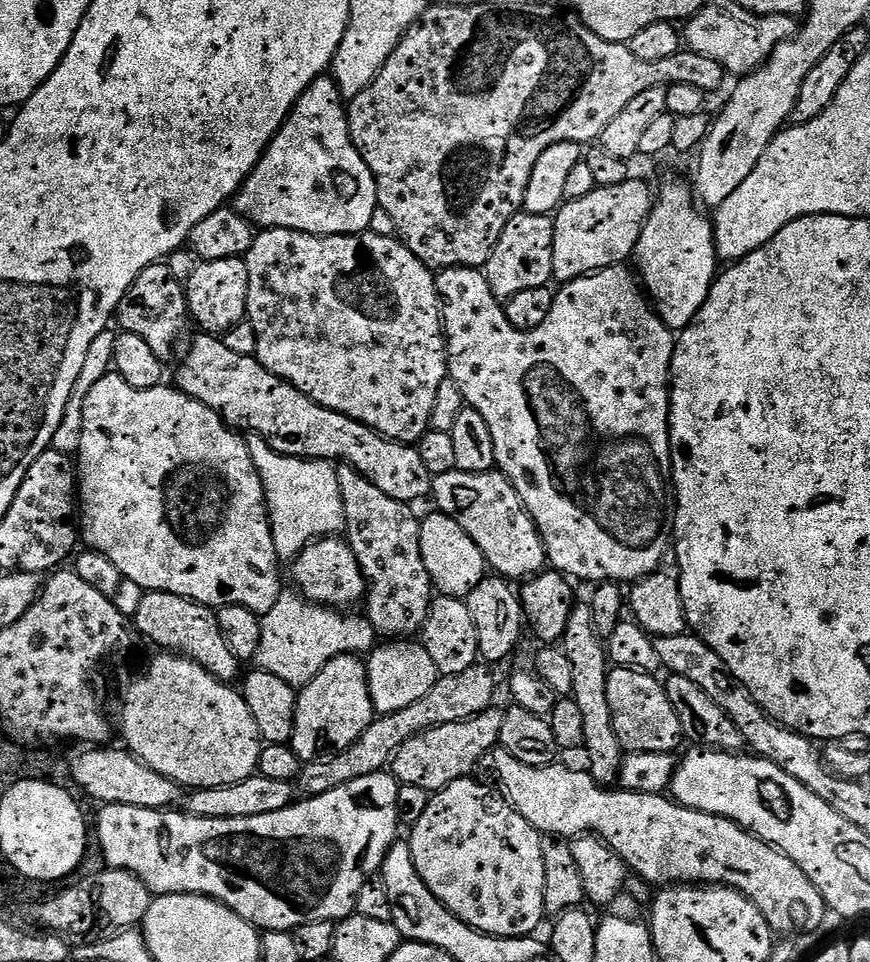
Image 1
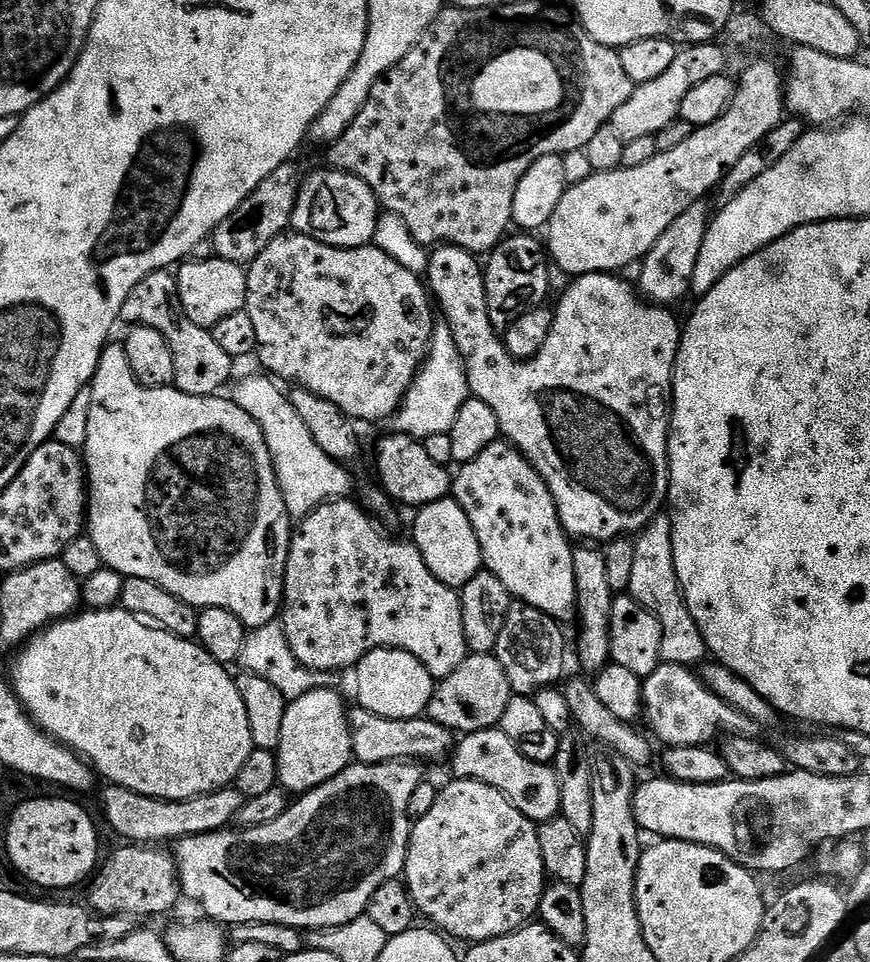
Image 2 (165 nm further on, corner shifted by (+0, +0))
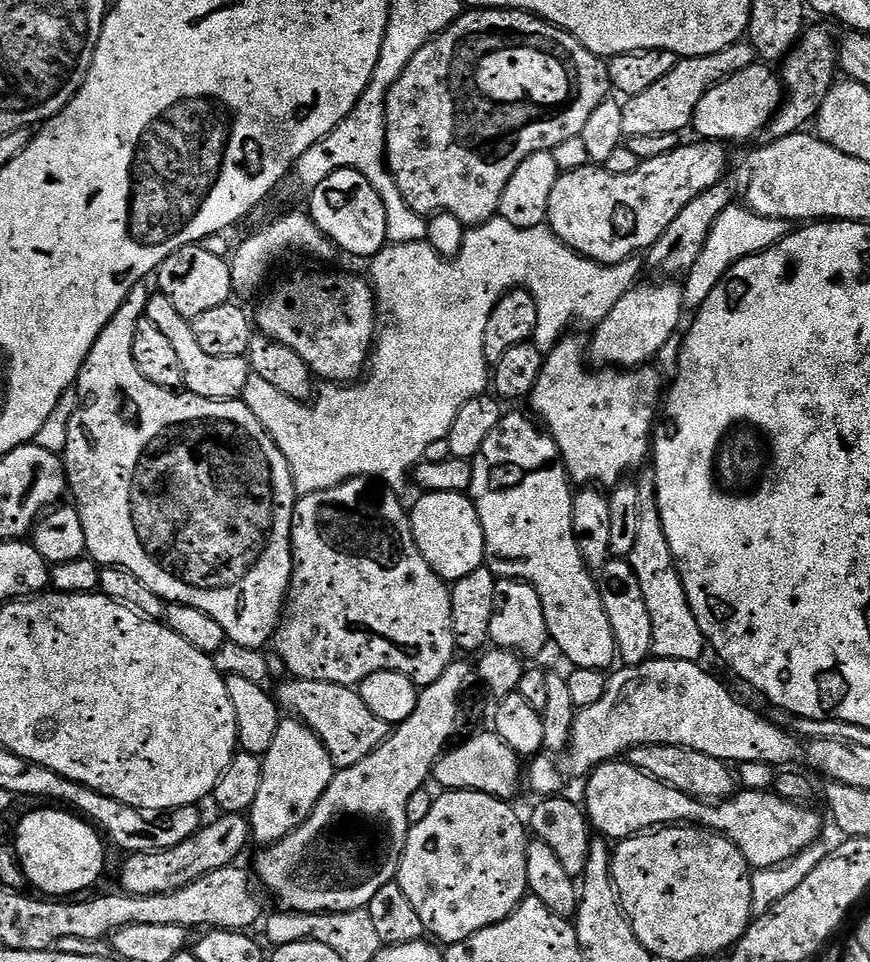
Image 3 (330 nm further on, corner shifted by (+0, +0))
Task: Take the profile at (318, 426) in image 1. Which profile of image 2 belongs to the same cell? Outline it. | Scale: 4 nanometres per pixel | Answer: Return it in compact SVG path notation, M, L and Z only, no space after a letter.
M399 430L393 432L393 436L384 436L376 444L376 472L380 475L379 487L383 488L395 503L397 500L400 504L409 504L412 510L419 510L425 508L427 504L449 499L453 473L451 471L448 473L449 469L445 465L434 462L430 454L426 454L423 443L417 437L405 436Z

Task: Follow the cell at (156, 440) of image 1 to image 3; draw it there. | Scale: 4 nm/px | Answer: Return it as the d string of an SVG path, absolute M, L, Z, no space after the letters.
M147 283L136 284L134 290L118 306L118 314L110 318L110 322L98 334L98 342L90 350L86 362L82 366L80 376L75 382L76 409L74 418L70 418L70 435L66 438L66 446L62 453L64 472L68 476L70 496L73 496L74 507L80 512L82 530L86 530L87 555L101 566L124 568L138 582L150 586L154 594L158 594L168 604L185 604L194 606L194 610L202 610L222 626L225 637L232 640L240 648L260 648L271 641L280 625L280 613L284 611L284 600L288 596L288 583L292 581L292 518L296 515L298 493L290 466L278 450L270 434L254 418L251 410L244 405L243 399L211 400L195 396L187 390L173 390L154 386L154 382L146 382L142 374L138 374L138 362L134 362L132 339L134 330L138 330L138 322L144 319L144 311L148 305L150 289Z

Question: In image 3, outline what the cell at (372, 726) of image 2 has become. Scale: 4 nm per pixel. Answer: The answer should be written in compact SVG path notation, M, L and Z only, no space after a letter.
M288 678L284 682L274 692L281 709L289 717L303 722L321 740L337 769L349 768L362 762L362 758L374 754L378 746L388 741L390 725L382 722L382 718L378 718L378 714L374 714L374 710L362 702L355 687L299 678Z

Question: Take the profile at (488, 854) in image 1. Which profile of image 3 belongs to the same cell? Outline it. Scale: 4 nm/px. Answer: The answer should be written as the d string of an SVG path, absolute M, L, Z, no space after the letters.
M441 791L433 799L430 806L430 814L426 814L426 818L422 818L422 822L411 825L408 829L408 837L404 843L404 853L400 859L400 865L396 871L395 883L400 885L402 894L406 894L408 901L414 905L414 911L417 912L418 918L422 918L422 926L425 933L429 937L435 938L441 945L447 946L457 944L466 938L470 938L474 934L478 934L478 930L486 930L490 926L494 926L498 922L502 922L509 916L517 906L524 900L525 896L529 895L528 883L526 882L526 854L528 853L528 845L530 843L530 832L520 821L520 816L511 807L509 801L499 800L497 796L491 796L485 792L449 792Z

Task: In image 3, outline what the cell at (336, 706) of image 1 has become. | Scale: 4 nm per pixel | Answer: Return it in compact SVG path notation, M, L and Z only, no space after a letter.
M295 718L281 719L278 734L274 734L274 742L262 759L262 786L258 798L254 798L250 823L252 840L258 842L257 845L267 846L286 838L310 818L314 806L318 806L322 794L326 794L326 786L330 786L334 765L326 746Z

